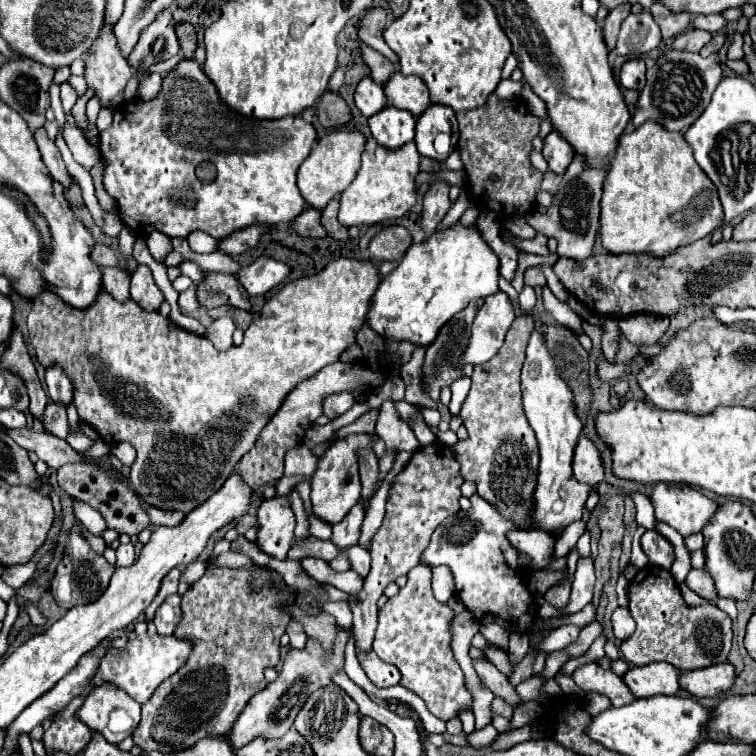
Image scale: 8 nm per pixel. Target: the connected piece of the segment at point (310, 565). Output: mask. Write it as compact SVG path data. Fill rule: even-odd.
M306 557L306 559L302 561L302 567L304 567L304 571L306 571L310 577L334 577L334 571L330 569L330 565L328 565L324 559Z

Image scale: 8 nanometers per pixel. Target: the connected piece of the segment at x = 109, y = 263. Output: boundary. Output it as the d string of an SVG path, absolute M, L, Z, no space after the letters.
M94 243L90 257L92 257L92 261L98 263L98 265L106 265L106 267L116 267L116 265L118 265L116 253L114 253L110 247L102 245L102 243Z

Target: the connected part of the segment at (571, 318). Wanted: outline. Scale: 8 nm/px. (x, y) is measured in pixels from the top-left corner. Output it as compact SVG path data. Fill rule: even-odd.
M548 287L542 289L542 297L544 297L544 307L548 309L548 313L562 325L568 325L572 331L584 333L582 330L582 319L564 303L560 301Z

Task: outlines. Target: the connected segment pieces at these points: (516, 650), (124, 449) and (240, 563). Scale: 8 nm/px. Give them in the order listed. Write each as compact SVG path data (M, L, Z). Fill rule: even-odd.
M511 633L509 637L508 657L512 666L524 658L530 647L529 637L526 635L527 633L523 633L522 635L519 634L520 633Z
M118 443L112 447L112 455L118 457L124 465L132 465L136 461L136 449L130 443Z
M222 553L218 559L216 559L216 565L220 567L252 567L254 563L246 557L246 555L240 555L240 553Z

